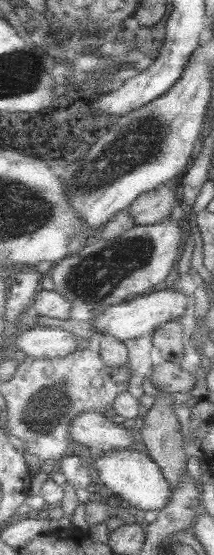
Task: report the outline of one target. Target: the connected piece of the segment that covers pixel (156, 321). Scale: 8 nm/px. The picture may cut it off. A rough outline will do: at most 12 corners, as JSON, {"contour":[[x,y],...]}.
{"contour":[[160,288],[94,322],[98,334],[126,344],[154,336],[184,316],[188,298]]}

